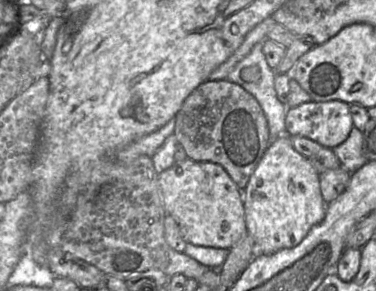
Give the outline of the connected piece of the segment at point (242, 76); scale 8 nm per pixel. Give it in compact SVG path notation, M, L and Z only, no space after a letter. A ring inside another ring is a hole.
M258 43L237 63L226 78L257 99L268 122L270 143L287 134L285 128L287 107L277 97L274 88L275 77L276 71L268 65L262 43Z

